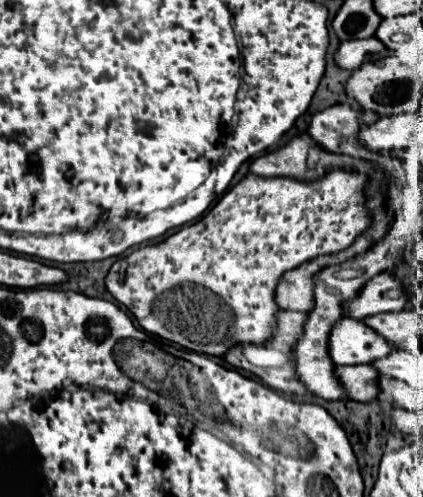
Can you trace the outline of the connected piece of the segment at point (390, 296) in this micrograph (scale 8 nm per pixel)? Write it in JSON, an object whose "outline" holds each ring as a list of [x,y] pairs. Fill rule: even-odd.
{"outline":[[[381,272],[373,276],[355,298],[343,304],[347,318],[363,320],[367,316],[379,312],[397,312],[407,306],[407,296],[401,290],[399,280],[395,280],[389,272]]]}

